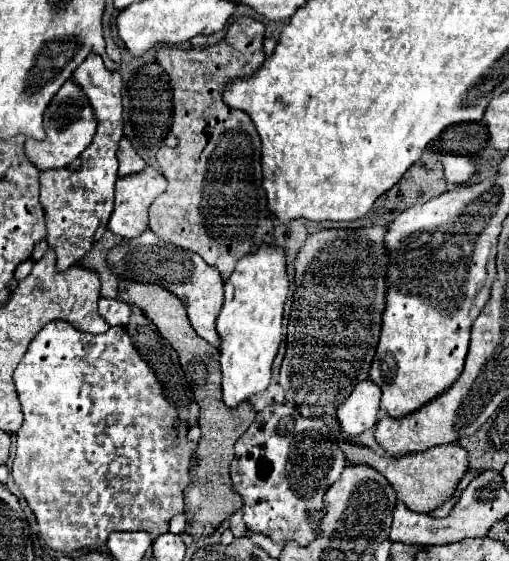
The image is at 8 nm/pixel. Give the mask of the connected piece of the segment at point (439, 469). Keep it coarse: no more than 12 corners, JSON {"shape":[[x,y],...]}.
{"shape":[[334,432],[348,464],[368,464],[414,512],[432,512],[468,468],[456,444],[380,456]]}

